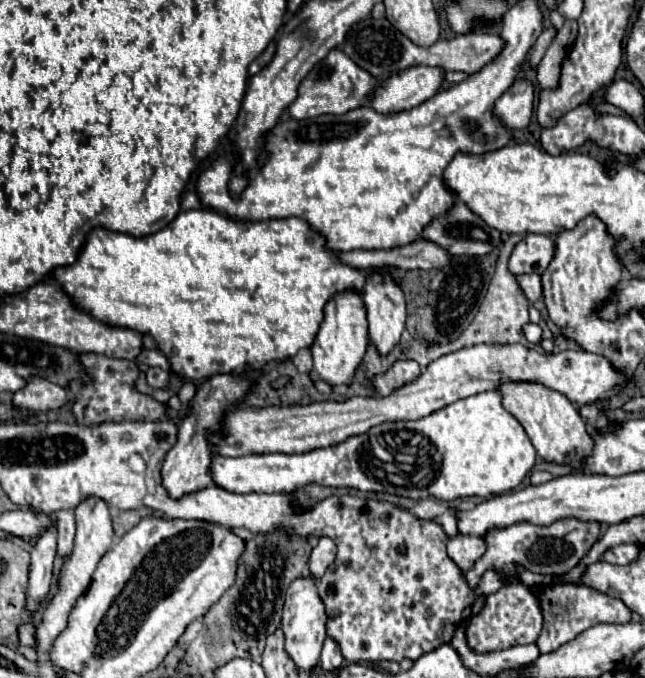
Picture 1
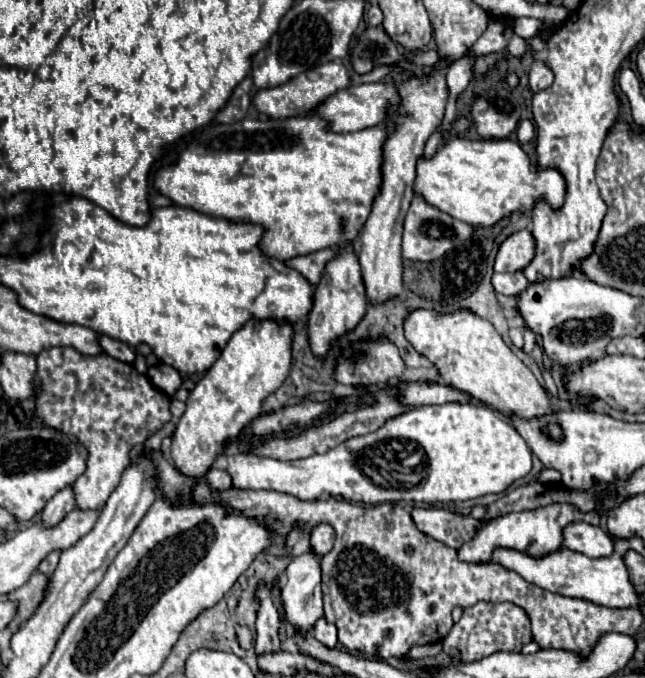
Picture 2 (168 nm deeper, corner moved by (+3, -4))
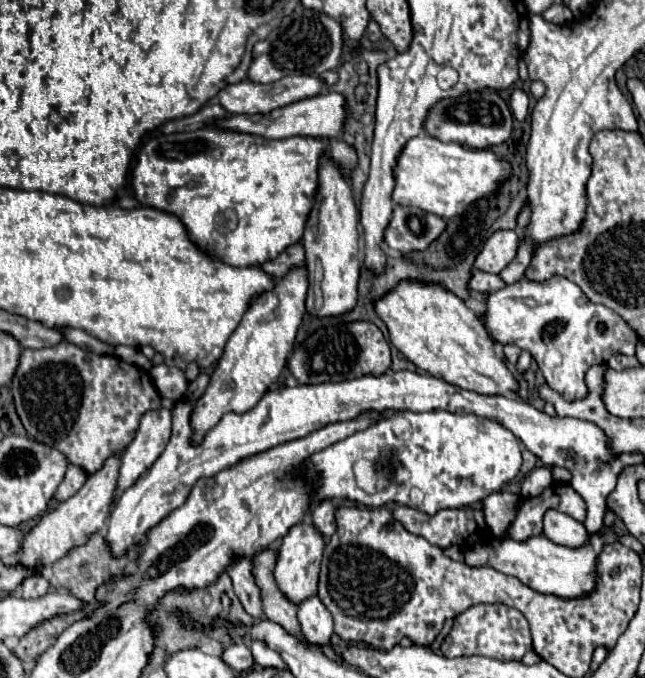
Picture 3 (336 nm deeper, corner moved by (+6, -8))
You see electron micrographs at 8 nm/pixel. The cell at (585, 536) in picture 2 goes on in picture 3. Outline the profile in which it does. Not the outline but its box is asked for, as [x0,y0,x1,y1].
[543,508,587,548]

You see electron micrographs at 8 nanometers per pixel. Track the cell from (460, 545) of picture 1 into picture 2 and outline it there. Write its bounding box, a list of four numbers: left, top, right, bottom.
[412,508,478,550]

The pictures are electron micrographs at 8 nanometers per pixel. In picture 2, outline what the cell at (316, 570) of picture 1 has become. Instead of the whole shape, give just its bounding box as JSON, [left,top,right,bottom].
[310,524,334,556]

